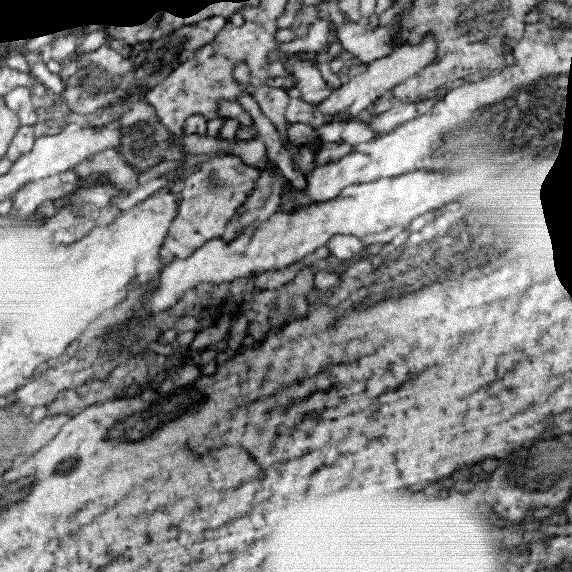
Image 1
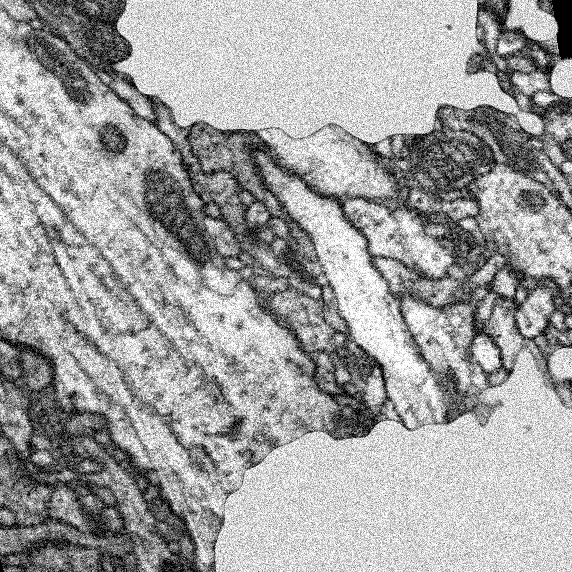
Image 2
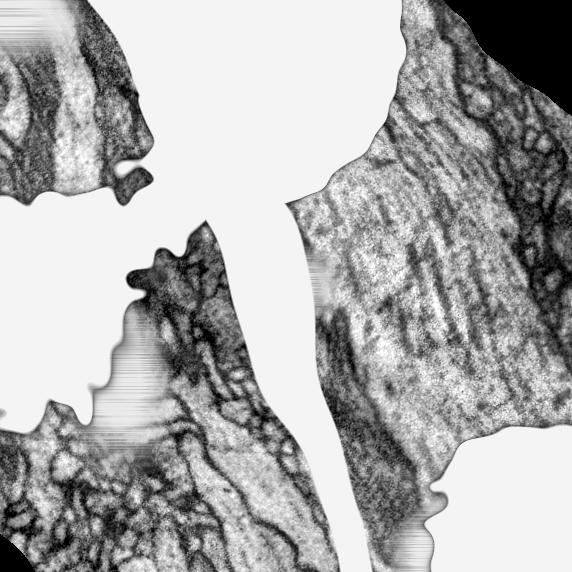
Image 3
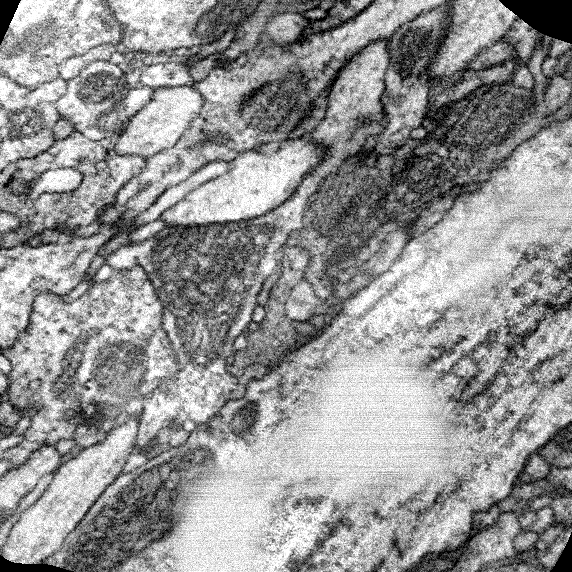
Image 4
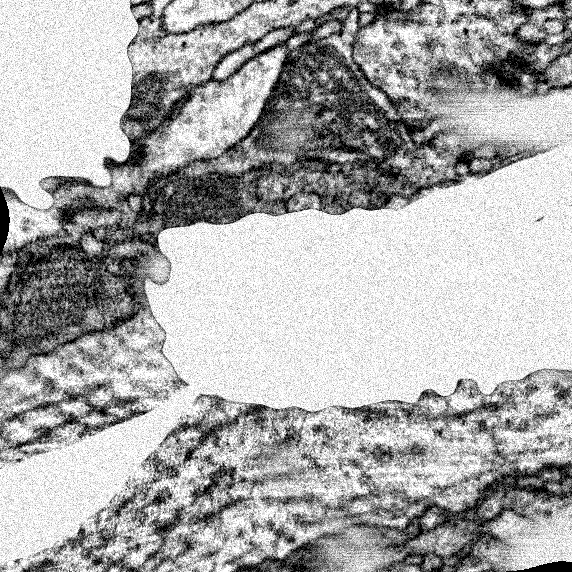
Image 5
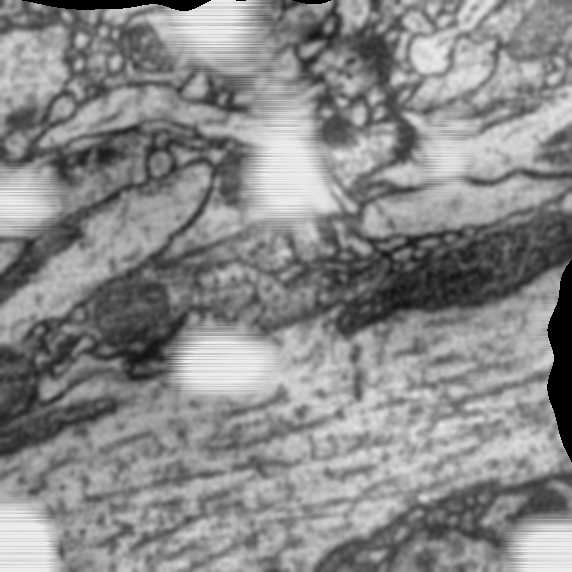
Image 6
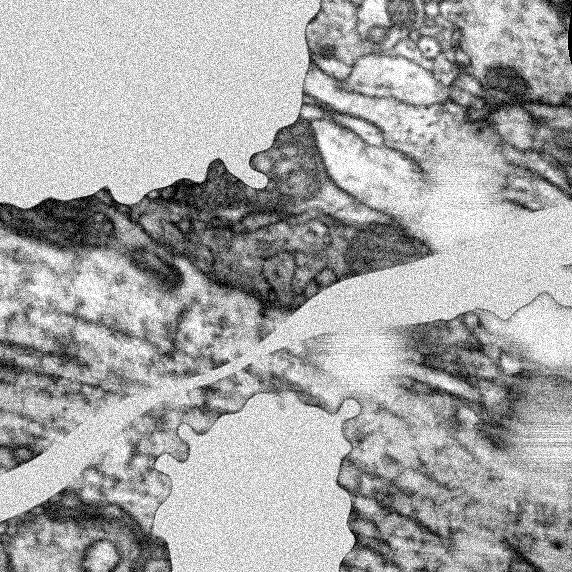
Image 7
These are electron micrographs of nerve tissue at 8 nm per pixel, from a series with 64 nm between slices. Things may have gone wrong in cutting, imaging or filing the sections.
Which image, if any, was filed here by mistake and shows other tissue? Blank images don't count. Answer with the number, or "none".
none

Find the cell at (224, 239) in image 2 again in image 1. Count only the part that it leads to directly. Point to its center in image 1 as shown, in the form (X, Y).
(188, 374)

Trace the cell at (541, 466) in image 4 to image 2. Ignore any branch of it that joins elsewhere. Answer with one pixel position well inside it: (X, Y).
(37, 369)

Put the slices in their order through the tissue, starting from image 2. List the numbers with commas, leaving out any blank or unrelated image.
2, 1, 3, 6, 7, 5, 4

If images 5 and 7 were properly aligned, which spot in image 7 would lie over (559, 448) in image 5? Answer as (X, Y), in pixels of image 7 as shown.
(43, 443)

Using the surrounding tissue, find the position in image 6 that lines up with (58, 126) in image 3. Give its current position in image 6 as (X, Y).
(25, 286)

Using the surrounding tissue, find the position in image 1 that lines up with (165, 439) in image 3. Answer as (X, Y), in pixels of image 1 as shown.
(305, 171)

